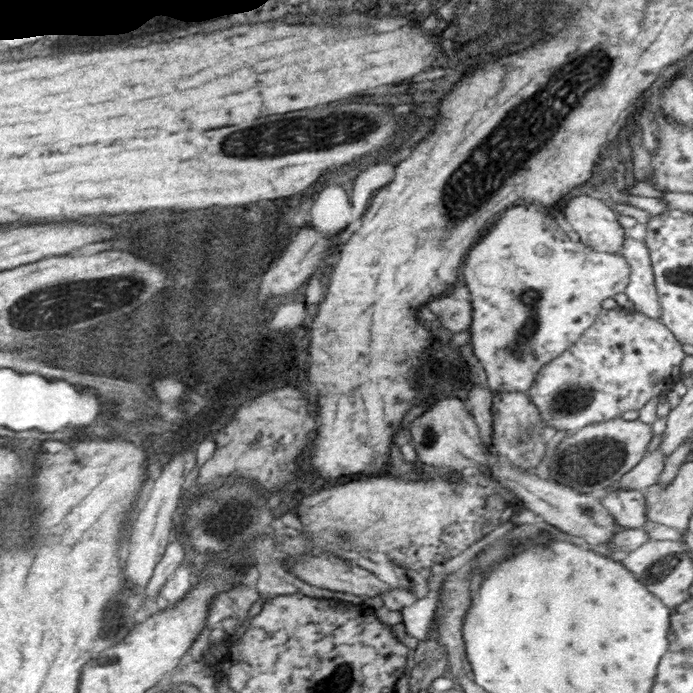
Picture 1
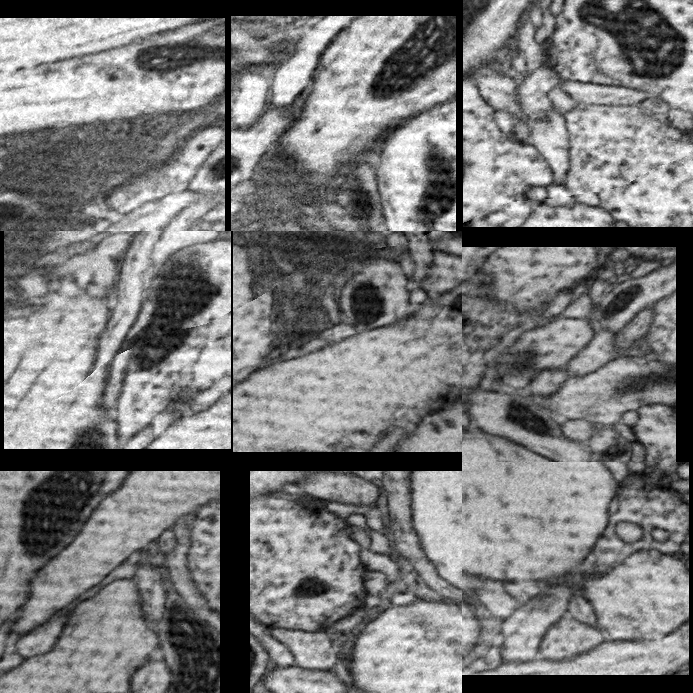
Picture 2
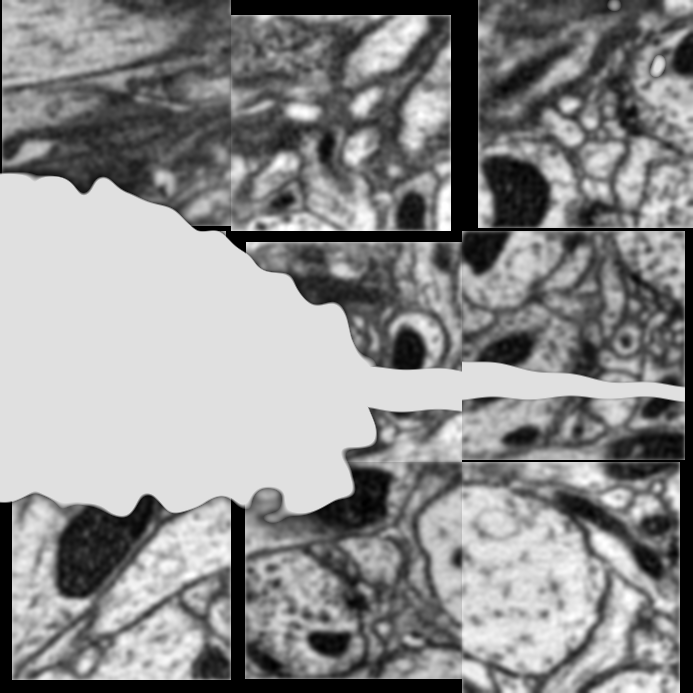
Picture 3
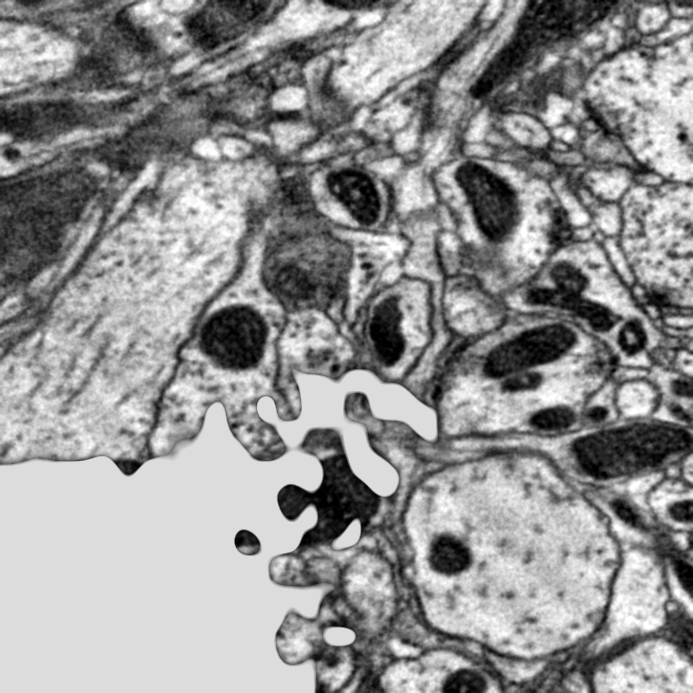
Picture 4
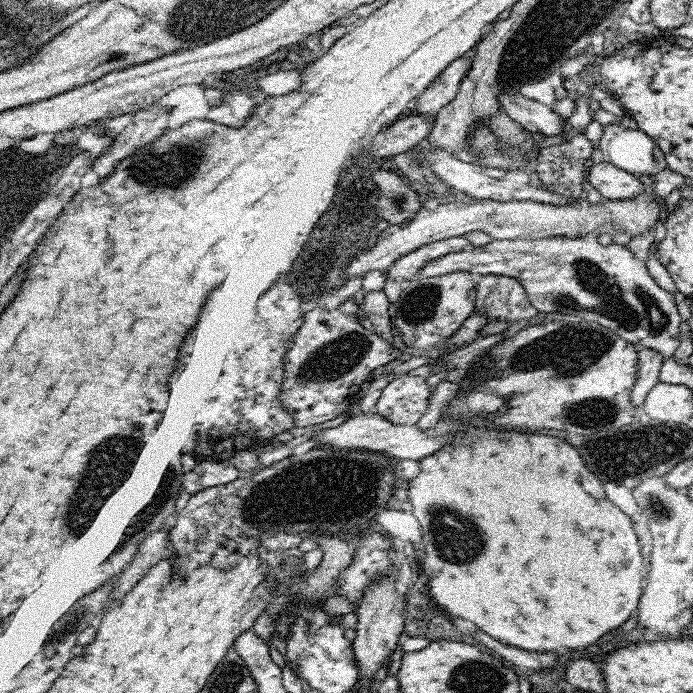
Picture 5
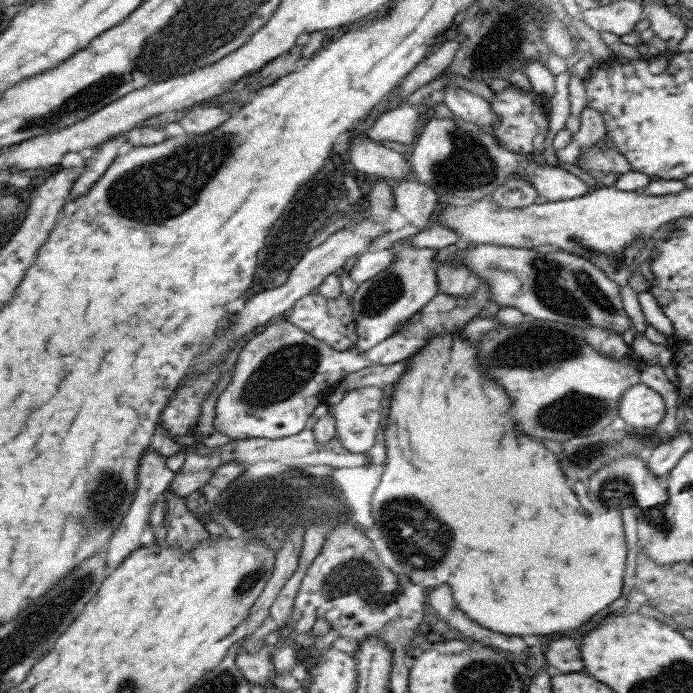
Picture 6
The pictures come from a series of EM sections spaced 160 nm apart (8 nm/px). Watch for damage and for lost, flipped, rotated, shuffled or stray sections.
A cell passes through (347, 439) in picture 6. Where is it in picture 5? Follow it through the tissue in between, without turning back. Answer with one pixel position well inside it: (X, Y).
(403, 400)

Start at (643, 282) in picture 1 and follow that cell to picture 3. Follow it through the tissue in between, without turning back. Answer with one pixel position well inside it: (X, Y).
(627, 188)

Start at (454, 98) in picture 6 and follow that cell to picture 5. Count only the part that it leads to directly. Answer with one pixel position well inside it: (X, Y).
(534, 118)

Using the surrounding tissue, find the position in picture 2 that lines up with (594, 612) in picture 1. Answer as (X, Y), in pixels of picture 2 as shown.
(537, 478)

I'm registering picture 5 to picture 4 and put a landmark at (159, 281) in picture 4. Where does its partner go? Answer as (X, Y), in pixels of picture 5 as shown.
(157, 254)

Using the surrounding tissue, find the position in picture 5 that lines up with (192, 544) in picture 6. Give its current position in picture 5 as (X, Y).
(226, 532)

